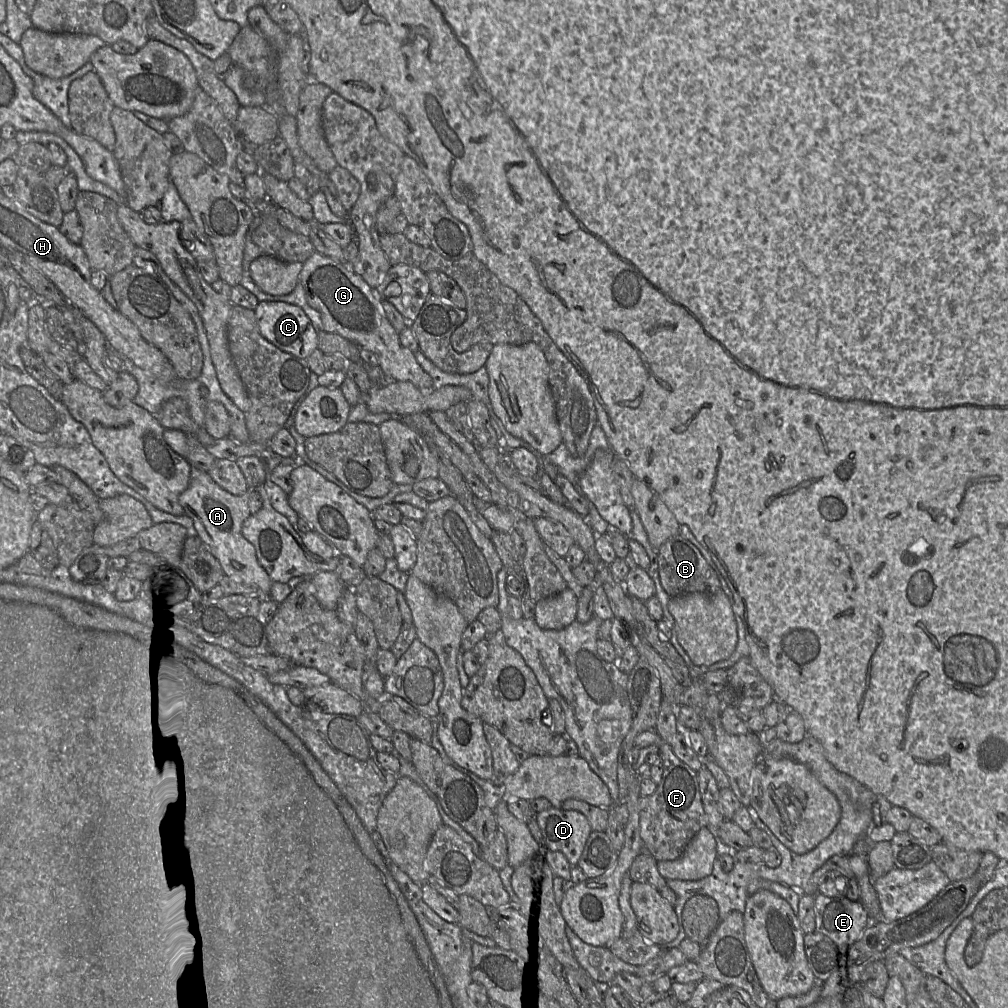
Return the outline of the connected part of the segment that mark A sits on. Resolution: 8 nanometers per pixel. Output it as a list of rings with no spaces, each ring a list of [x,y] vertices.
[[[192,468],[187,489],[179,496],[179,504],[184,515],[192,519],[199,538],[219,561],[225,576],[241,584],[257,587],[258,597],[267,598],[272,587],[272,580],[259,564],[254,546],[242,535],[242,525],[251,515],[249,510],[249,490],[235,496],[217,485],[208,473]]]

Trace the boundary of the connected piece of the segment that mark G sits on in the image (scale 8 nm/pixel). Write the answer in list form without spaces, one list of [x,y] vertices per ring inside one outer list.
[[[314,252],[303,263],[299,282],[306,292],[308,304],[320,314],[322,330],[338,334],[362,349],[375,353],[378,365],[391,380],[411,382],[421,390],[433,387],[431,377],[417,362],[414,353],[401,344],[399,332],[386,317],[381,297],[353,271],[350,264]]]

